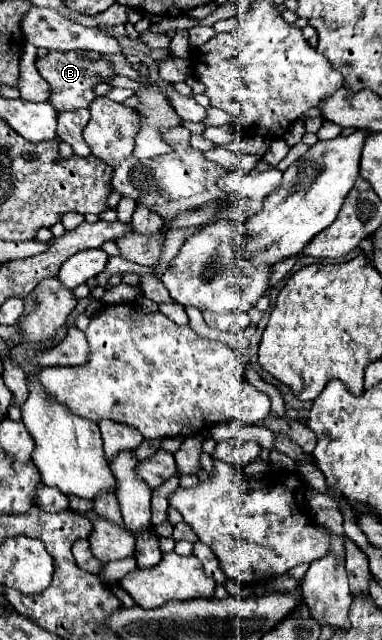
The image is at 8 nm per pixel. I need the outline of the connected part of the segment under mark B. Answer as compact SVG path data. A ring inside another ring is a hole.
M76 50L76 52L54 52L52 60L44 62L42 58L36 62L40 76L50 84L50 104L58 112L74 112L80 108L88 108L90 102L96 98L94 88L110 78L116 76L112 62L98 58L90 60L86 52Z

